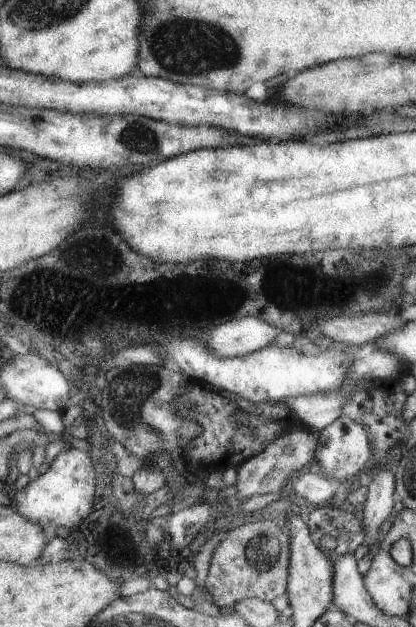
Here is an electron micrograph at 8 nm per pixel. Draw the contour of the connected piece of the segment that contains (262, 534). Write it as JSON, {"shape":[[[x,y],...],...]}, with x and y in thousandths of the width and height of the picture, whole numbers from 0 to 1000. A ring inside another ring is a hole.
{"shape":[[[649,829],[591,833],[538,853],[505,885],[490,941],[529,974],[550,974],[567,959],[620,954],[649,960],[688,944],[692,923],[692,845]]]}

